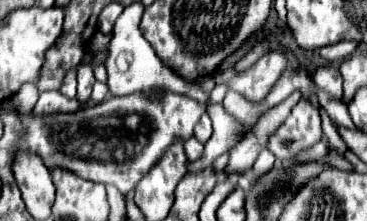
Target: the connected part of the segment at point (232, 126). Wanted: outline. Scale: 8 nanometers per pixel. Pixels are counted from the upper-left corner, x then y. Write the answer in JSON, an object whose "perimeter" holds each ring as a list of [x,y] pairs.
{"perimeter":[[[209,104],[207,114],[213,120],[213,136],[205,142],[203,156],[197,162],[189,162],[189,172],[197,172],[211,166],[217,156],[229,152],[247,134],[247,128],[237,118],[229,116],[223,104]]]}

